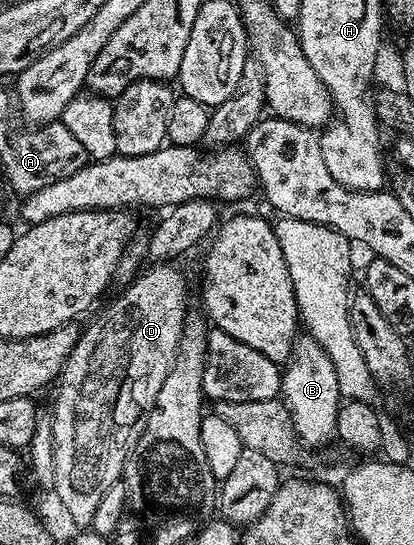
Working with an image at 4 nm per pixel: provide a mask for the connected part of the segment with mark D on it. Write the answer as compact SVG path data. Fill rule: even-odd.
M155 262L128 285L122 296L117 296L93 321L84 325L75 350L61 371L57 401L53 404L54 470L51 487L57 491L65 512L77 526L92 525L95 510L103 494L122 479L125 459L133 451L133 444L147 426L149 411L163 390L163 378L177 358L177 343L185 331L185 276L173 262Z

